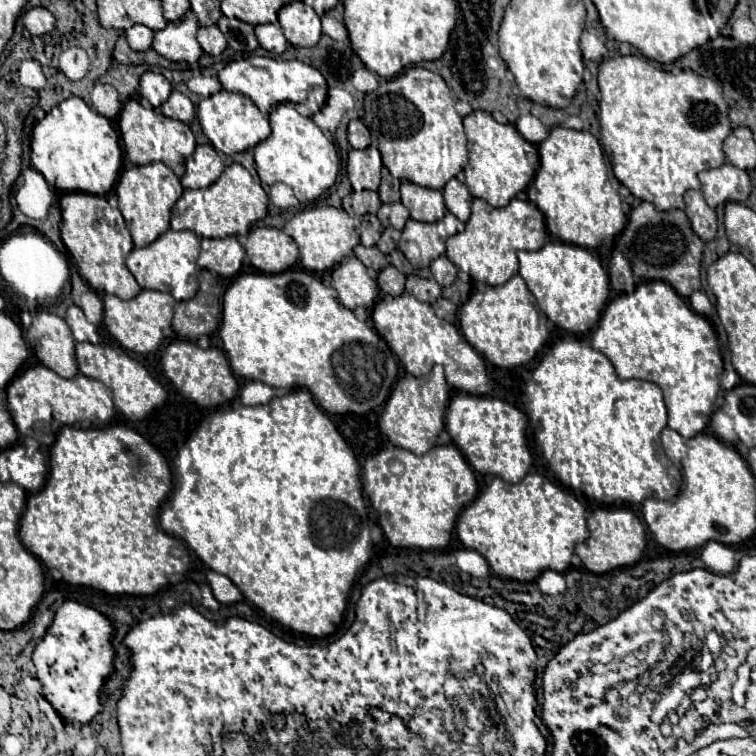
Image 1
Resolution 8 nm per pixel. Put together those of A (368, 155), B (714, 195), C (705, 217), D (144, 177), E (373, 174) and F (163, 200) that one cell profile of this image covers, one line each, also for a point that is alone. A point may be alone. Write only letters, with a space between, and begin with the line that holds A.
A E
B
C
D F

